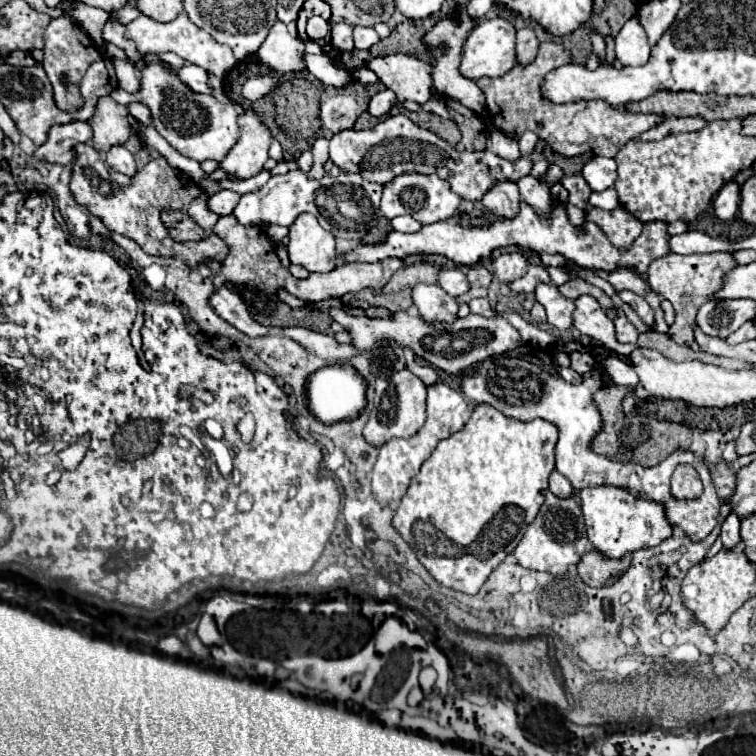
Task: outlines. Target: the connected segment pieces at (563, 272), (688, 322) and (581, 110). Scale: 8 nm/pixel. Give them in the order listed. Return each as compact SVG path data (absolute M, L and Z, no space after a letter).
M547 267L547 271L549 271L549 277L555 285L563 285L563 283L567 283L569 279L574 277L567 269L563 268Z
M667 253L665 257L659 257L649 265L647 269L647 285L661 295L663 299L669 299L675 307L675 323L669 327L669 337L677 345L691 345L695 341L693 337L693 325L695 315L699 307L713 297L713 293L721 287L721 281L729 269L735 267L735 261L729 253L709 253L709 255L677 255Z
M541 43L539 53L531 65L513 67L509 73L495 79L477 79L475 83L485 93L493 125L513 139L519 139L525 131L533 131L535 135L539 135L539 139L547 141L553 147L553 151L557 151L563 157L575 157L583 153L615 157L621 145L625 145L629 139L637 139L643 131L663 121L661 115L627 113L605 101L577 101L565 105L551 103L541 95L543 77L547 71L553 71L555 67L561 67L565 63L569 63L569 53L561 45Z

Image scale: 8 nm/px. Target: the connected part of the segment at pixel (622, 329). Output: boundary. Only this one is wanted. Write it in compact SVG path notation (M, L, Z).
M619 307L607 309L607 317L613 319L613 323L615 323L619 343L635 343L637 341L637 329L629 323L629 319L625 317L625 313Z

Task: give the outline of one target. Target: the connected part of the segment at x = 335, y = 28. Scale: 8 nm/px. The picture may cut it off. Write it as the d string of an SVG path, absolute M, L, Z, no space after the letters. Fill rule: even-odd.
M345 23L331 25L331 43L335 49L353 49L353 29Z

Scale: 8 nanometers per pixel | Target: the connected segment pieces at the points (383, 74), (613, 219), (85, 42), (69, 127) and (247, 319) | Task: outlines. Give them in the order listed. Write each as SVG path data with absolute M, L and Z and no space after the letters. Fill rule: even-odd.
M387 55L375 57L367 63L377 73L379 81L389 87L399 101L415 101L423 105L431 97L431 65L411 55Z
M623 207L615 211L603 211L603 209L589 209L587 221L597 223L597 227L609 237L617 249L629 249L629 245L639 237L643 223L635 219L631 213L627 213Z
M65 17L53 19L49 23L49 27L45 29L43 53L45 53L45 57L43 57L41 65L49 75L56 105L59 105L59 109L63 109L63 111L67 111L71 107L79 107L81 105L81 95L77 91L77 83L81 81L81 77L85 75L89 65L101 59L101 53L95 49L89 35Z
M71 121L65 125L53 125L49 129L49 137L43 145L39 145L33 153L39 161L67 165L73 161L73 145L87 143L91 139L91 127L87 121Z
M219 287L217 293L213 293L213 297L209 297L209 305L213 305L213 311L223 321L227 321L229 325L233 325L235 329L239 329L241 333L245 333L249 337L259 337L259 335L269 333L269 327L263 327L257 321L253 321L243 299L227 287Z

